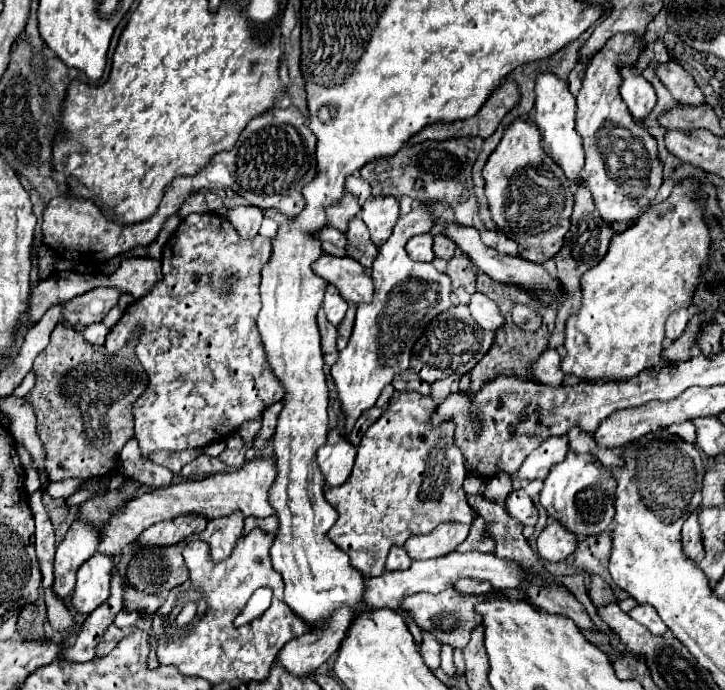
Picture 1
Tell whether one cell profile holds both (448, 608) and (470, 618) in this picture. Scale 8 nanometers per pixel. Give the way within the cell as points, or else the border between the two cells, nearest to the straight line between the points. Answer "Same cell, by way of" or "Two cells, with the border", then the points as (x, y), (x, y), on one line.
Same cell, by way of (461, 606)

